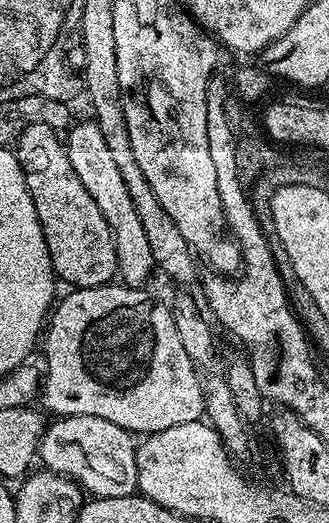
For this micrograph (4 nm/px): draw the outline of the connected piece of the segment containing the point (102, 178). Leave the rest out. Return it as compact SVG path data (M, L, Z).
M87 119L70 126L66 134L65 144L68 160L79 177L79 182L87 193L91 193L95 205L107 217L107 225L115 241L115 257L117 258L117 275L126 287L141 287L144 279L155 271L151 244L147 242L147 233L139 222L139 213L135 213L135 201L131 201L131 193L127 193L126 182L112 158L111 149L104 143L103 133L100 132L96 120Z

